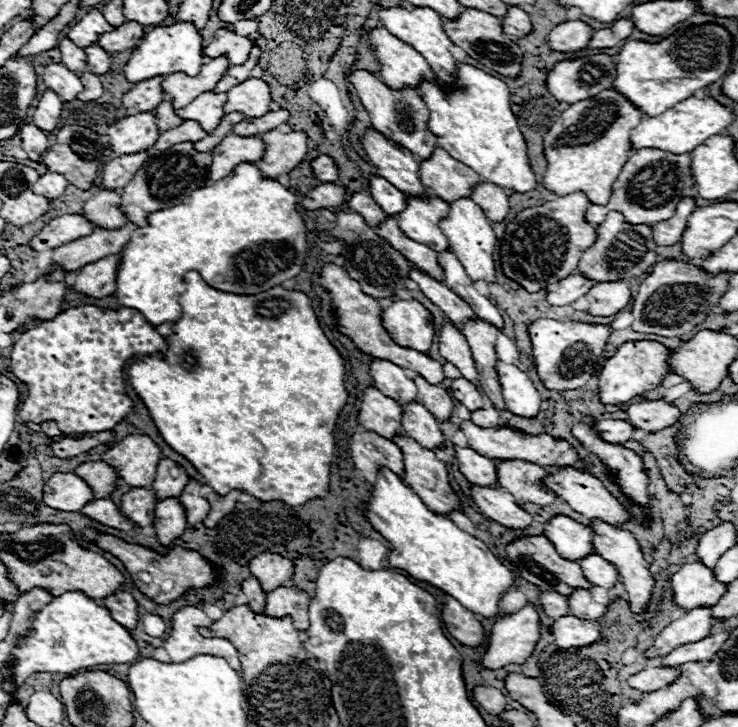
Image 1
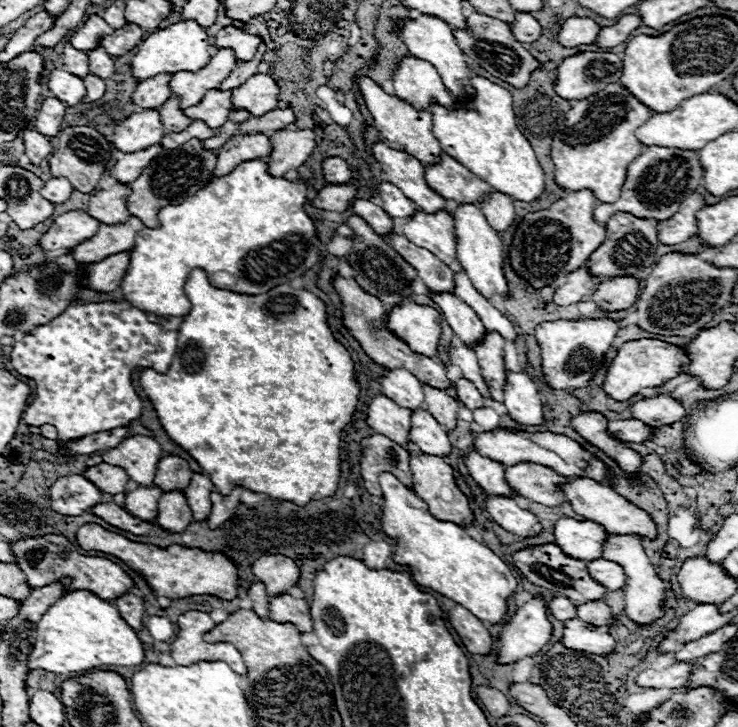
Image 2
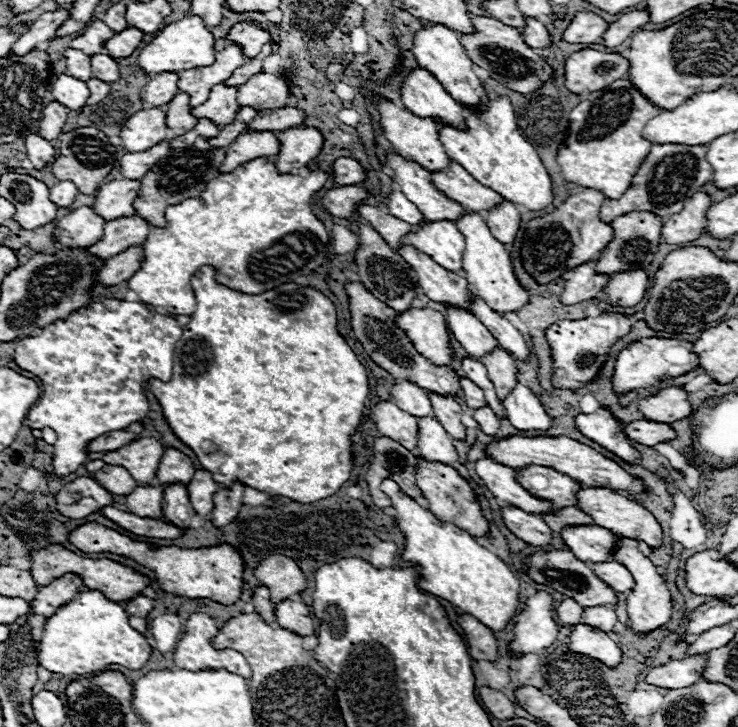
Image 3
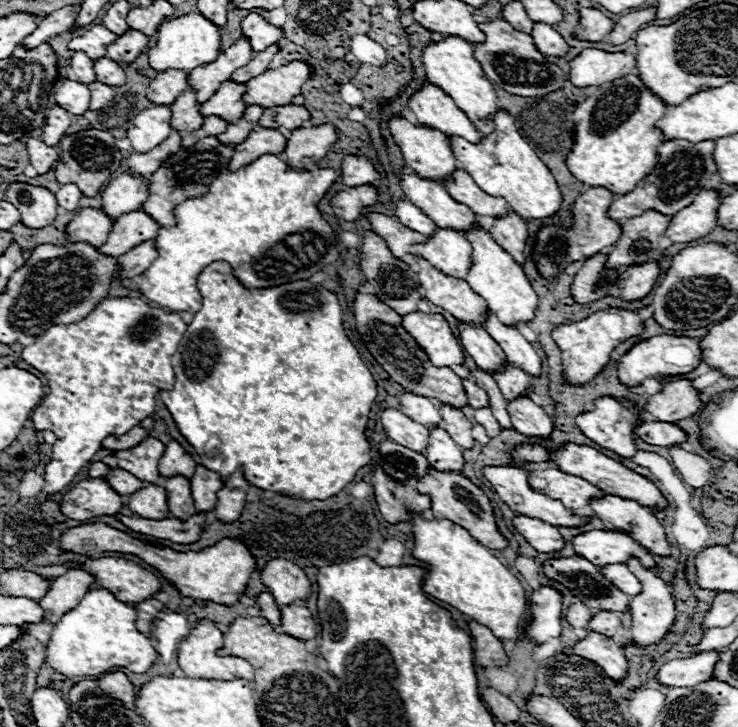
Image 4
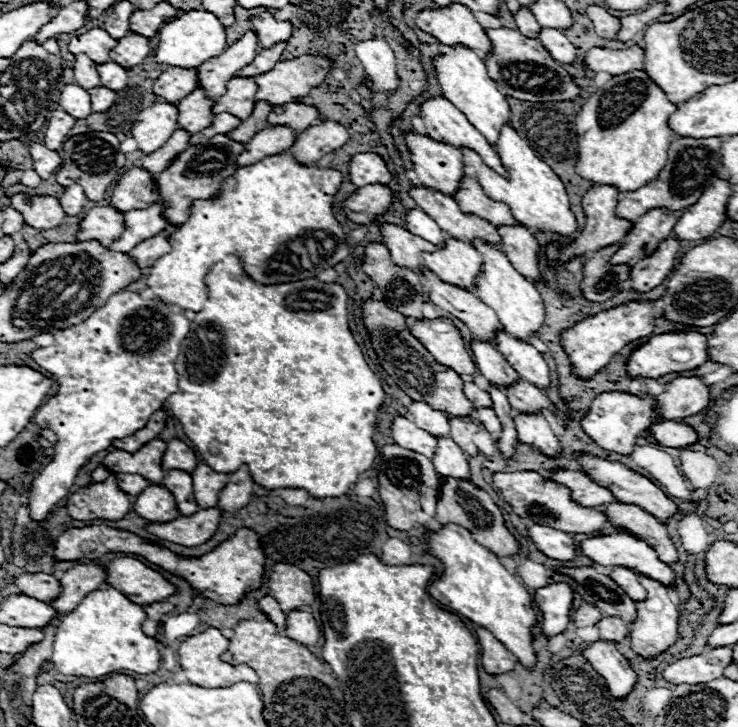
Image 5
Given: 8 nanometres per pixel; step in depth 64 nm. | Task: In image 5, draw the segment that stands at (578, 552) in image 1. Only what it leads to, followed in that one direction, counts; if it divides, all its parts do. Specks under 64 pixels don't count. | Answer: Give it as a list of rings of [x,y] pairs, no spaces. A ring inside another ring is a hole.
[[[596,534],[580,542],[580,552],[600,566],[626,566],[638,568],[642,574],[672,586],[674,574],[668,564],[660,562],[656,552],[642,540],[630,534]]]

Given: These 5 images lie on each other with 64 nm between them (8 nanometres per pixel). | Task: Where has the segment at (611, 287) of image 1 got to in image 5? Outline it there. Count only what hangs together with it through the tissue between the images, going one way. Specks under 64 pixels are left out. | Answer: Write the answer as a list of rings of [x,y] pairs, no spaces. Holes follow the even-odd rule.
[[[668,238],[656,248],[654,254],[632,264],[632,268],[630,268],[630,282],[632,282],[630,290],[650,292],[654,286],[662,284],[662,280],[674,268],[678,248],[680,248],[680,240]]]

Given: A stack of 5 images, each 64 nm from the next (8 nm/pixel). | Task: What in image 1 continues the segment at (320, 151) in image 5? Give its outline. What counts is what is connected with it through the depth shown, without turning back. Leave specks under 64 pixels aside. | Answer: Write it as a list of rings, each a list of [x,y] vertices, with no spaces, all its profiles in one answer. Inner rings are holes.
[[[270,130],[260,136],[264,142],[264,154],[256,162],[262,176],[278,178],[294,170],[308,152],[308,136],[304,132],[278,132]]]

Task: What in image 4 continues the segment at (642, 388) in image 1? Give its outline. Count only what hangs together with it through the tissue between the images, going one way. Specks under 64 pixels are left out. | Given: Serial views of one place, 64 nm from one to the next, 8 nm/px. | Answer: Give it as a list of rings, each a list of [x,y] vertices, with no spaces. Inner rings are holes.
[[[652,336],[644,342],[634,344],[618,362],[618,378],[626,386],[642,386],[644,380],[654,380],[656,376],[676,376],[688,374],[702,362],[698,340],[684,336]]]

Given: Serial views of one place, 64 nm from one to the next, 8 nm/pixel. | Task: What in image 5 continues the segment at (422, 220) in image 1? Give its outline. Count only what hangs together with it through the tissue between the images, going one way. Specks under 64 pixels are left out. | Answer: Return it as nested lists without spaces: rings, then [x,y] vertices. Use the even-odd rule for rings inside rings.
[[[448,236],[446,242],[444,242],[444,246],[436,246],[434,252],[422,252],[422,262],[432,272],[436,272],[436,276],[440,276],[444,282],[450,282],[450,284],[456,284],[456,286],[462,286],[462,288],[472,290],[472,278],[478,274],[480,264],[482,264],[482,258],[474,250],[474,246],[470,246],[468,242],[456,240],[456,238]]]

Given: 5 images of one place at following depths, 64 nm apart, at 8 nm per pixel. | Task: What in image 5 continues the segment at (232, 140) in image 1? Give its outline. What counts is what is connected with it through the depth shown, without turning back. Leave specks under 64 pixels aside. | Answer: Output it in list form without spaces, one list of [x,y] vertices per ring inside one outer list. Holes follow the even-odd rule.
[[[274,126],[274,128],[260,130],[258,134],[252,136],[250,142],[246,142],[246,148],[236,158],[236,166],[238,168],[248,166],[266,156],[286,152],[294,144],[294,136],[296,136],[296,132],[286,126]]]

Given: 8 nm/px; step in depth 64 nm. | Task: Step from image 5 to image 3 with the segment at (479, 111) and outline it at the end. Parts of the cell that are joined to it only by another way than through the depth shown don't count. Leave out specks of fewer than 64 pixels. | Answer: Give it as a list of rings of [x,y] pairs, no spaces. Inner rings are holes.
[[[422,24],[422,30],[414,34],[414,48],[412,48],[416,60],[420,66],[428,68],[446,88],[446,92],[450,92],[450,96],[454,96],[454,100],[458,100],[462,106],[472,108],[472,110],[480,110],[486,104],[486,92],[482,90],[482,82],[478,80],[478,76],[472,70],[472,60],[468,58],[466,50],[462,48],[460,40],[458,40],[458,32],[446,28],[444,24]]]

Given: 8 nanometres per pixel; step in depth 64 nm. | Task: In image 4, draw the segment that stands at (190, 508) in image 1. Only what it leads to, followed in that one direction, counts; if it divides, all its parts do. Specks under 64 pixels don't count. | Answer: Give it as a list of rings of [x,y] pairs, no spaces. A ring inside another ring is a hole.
[[[198,466],[192,480],[190,480],[190,492],[192,500],[198,512],[212,512],[216,506],[216,492],[224,486],[220,476],[212,470],[206,470],[204,466]]]

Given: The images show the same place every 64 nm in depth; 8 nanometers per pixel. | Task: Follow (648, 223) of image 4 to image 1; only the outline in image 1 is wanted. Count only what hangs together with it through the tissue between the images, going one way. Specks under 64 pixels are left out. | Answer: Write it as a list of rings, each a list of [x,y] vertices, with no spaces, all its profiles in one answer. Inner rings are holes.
[[[608,212],[606,220],[596,226],[598,238],[596,244],[590,246],[582,254],[578,262],[578,270],[582,276],[594,282],[618,282],[618,280],[632,280],[644,274],[656,262],[656,242],[652,240],[652,228],[646,224],[628,224],[624,222],[620,212]]]

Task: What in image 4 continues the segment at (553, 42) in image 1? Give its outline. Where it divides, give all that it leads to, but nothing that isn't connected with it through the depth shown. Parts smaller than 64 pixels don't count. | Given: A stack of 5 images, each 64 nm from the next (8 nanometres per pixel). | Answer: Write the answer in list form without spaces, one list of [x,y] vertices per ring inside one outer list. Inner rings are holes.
[[[582,8],[580,10],[580,22],[574,30],[574,38],[578,40],[606,40],[610,30],[614,28],[614,22],[606,18],[600,10],[594,8]]]

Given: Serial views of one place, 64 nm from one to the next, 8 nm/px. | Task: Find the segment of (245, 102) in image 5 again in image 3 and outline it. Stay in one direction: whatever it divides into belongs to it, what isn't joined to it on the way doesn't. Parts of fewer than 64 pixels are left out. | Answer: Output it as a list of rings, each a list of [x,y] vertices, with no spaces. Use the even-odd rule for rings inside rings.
[[[218,84],[210,90],[210,96],[204,104],[200,104],[198,108],[192,108],[192,114],[196,118],[206,116],[208,120],[214,120],[214,124],[224,126],[230,124],[230,120],[234,120],[234,114],[240,110],[238,102],[236,102],[236,88]]]

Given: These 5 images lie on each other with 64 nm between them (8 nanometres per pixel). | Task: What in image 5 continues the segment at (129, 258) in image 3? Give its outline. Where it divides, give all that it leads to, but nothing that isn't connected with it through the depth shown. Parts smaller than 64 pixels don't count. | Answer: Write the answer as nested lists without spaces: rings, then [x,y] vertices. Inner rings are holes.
[[[170,226],[170,228],[166,228],[164,232],[160,232],[158,236],[154,236],[154,238],[148,238],[148,240],[144,240],[144,242],[140,242],[136,248],[132,248],[132,252],[130,252],[130,256],[134,258],[134,262],[138,264],[138,268],[150,268],[160,256],[164,256],[166,252],[170,252],[170,244],[168,244],[168,240],[166,240],[166,236],[168,236],[168,232],[172,232],[174,228]]]

